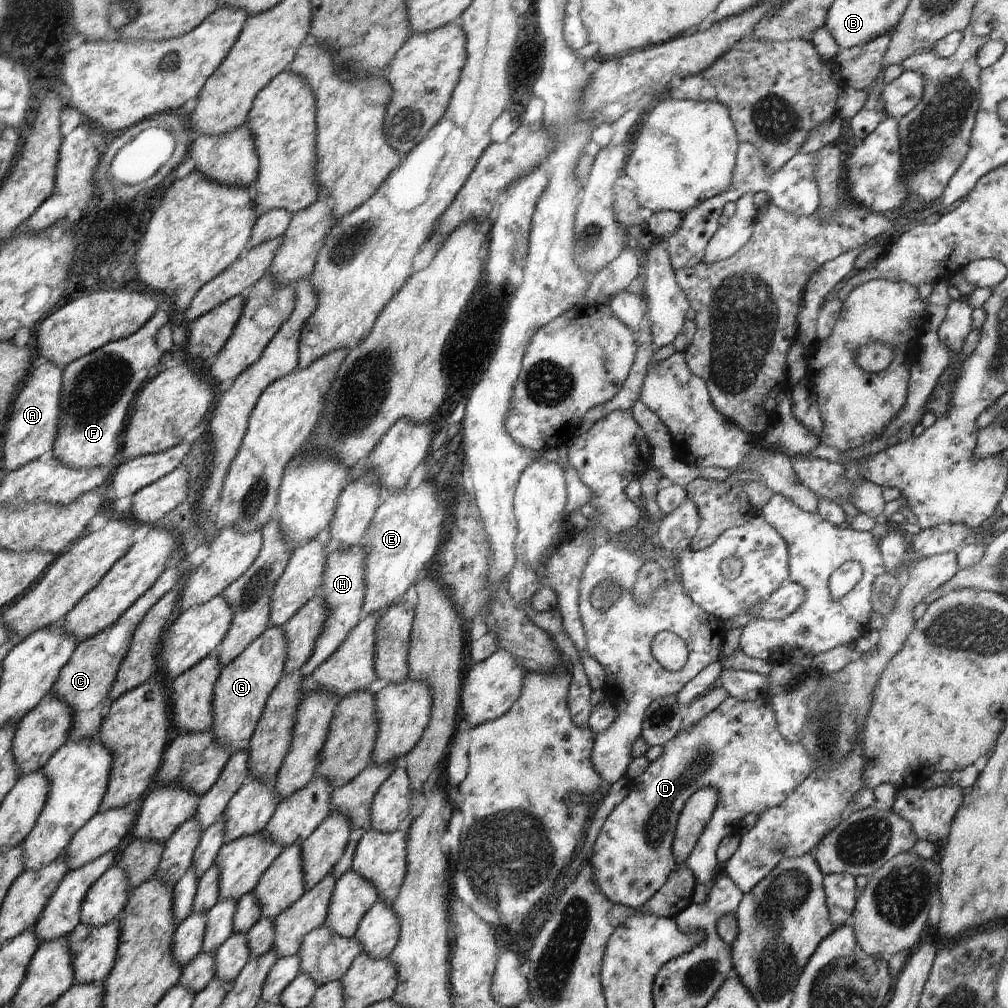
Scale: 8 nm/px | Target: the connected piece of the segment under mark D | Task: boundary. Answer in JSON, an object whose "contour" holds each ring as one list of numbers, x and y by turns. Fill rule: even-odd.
{"contour":[[763,695,763,696,762,696,762,697,760,697,760,698,758,698,758,700,754,700,754,702,750,702,750,701,740,701,740,700,736,700,736,698,734,698,734,697,730,697,730,696,729,696,729,697,728,697,728,698,726,698,726,700,724,700,724,702,722,702,722,704,720,704,720,706,717,706,717,707,716,707,716,708,715,708,715,709,714,709,714,710,712,710,712,712,710,712,710,714,706,714,706,716,704,716,704,718,702,718,702,720,700,720,700,722,698,722,698,724,694,724,694,726,690,726,690,728,686,728,686,730,680,730,680,731,679,731,679,732,678,732,678,734,676,734,676,736,675,736,675,737,674,737,674,738,672,738,672,740,669,740,669,741,668,741,668,742,666,742,666,744,664,744,664,746,663,746,663,748,662,748,662,750,663,750,663,751,662,751,662,754,661,754,661,755,660,755,660,756,659,756,659,757,658,757,658,758,656,758,656,760,653,760,653,761,652,761,652,762,651,762,651,763,650,763,650,764,649,764,649,765,648,765,648,767,647,767,647,770,646,770,646,771,644,771,644,772,643,772,643,773,642,773,642,774,641,774,641,775,640,775,640,776,639,776,639,777,638,777,638,778,636,778,636,779,635,779,635,780,633,780,633,781,629,781,629,782,628,782,628,784,627,784,627,790,628,790,628,794,627,794,627,795,626,795,626,796,625,796,625,797,624,797,624,799,623,799,623,800,622,800,622,801,621,801,621,802,620,802,620,803,619,803,619,804,617,804,617,805,616,805,616,806,615,806,615,807,614,807,614,808,613,808,613,809,612,809,612,811,611,811,611,812,610,812,610,814,609,814,609,815,608,815,608,817,607,817,607,818,606,818,606,820,605,820,605,822,604,822,604,825,603,825,603,826,602,826,602,828,601,828,601,830,600,830,600,832,599,832,599,834,598,834,598,836,597,836,597,838,596,838,596,841,595,841,595,844,594,844,594,846,593,846,593,848,592,848,592,850,593,850,593,852,592,852,592,857,591,857,591,859,590,859,590,861,589,861,589,863,590,863,590,866,592,866,592,874,594,874,594,882,595,882,595,883,596,883,596,886,598,886,598,888,599,888,599,889,600,889,600,892,602,892,602,894,605,894,605,895,606,895,606,898,608,898,608,900,611,900,611,901,612,901,612,902,614,902,614,904,622,904,622,905,623,905,623,906,626,906,626,907,628,907,628,908,632,908,632,910,638,910,638,908,640,908,640,906,644,906,644,904,646,904,646,902,648,902,648,900,650,900,650,898,652,898,652,896,654,896,654,894,656,894,656,892,658,892,658,890,660,890,660,888,662,888,662,886,664,886,664,884,666,884,666,882,667,882,667,880,668,880,668,878,669,878,669,877,670,877,670,876,671,876,671,875,672,875,672,874,673,874,673,873,674,873,674,870,678,870,678,868,680,868,680,866,682,866,682,868,690,868,690,870,692,870,692,872,693,872,693,874,694,874,694,878,695,878,695,879,696,879,696,882,697,882,697,884,708,884,708,882,710,882,710,880,712,880,712,878,713,878,713,877,714,877,714,875,715,875,715,874,716,874,716,868,718,868,718,860,716,860,716,850,718,850,718,846,720,846,720,842,722,842,722,840,724,840,724,838,726,838,726,837,727,837,727,836,735,836,735,835,736,835,736,834,741,834,741,832,740,832,740,831,741,831,741,830,740,830,740,824,741,824,741,823,742,823,742,820,743,820,743,819,744,819,744,818,745,818,745,816,746,816,746,815,747,815,747,814,750,814,750,813,752,813,752,814,756,814,756,816,758,816,758,817,759,817,759,816,760,816,760,815,761,815,761,814,764,814,764,812,766,812,766,810,770,810,770,809,771,809,771,808,776,808,776,807,777,807,777,806,780,806,780,804,782,804,782,802,786,802,786,798,788,798,788,796,790,796,790,794,792,794,792,792,794,792,794,790,796,790,796,789,797,789,797,788,798,788,798,787,799,787,799,786,800,786,800,785,801,785,801,784,802,784,802,783,803,783,803,782,804,782,804,781,805,781,805,780,806,780,806,779,807,779,807,778,808,778,808,777,809,777,809,775,810,775,810,774,811,774,811,773,812,773,812,772,813,772,813,771,814,771,814,766,816,766,816,762,814,762,814,760,812,760,812,758,810,758,810,754,808,754,808,752,806,752,806,748,804,748,804,745,803,745,803,744,802,744,802,743,801,743,801,742,796,742,796,743,794,743,794,744,792,744,792,742,788,742,788,740,786,740,786,738,784,738,784,736,782,736,782,734,780,734,780,732,778,732,778,724,777,724,777,722,776,722,776,717,775,717,775,712,774,712,774,710,773,710,773,708,772,708,772,705,771,705,771,703,770,703,770,699,769,699,769,698,768,698,768,696,766,696,766,695],[703,788,714,788,714,790,716,790,716,792,718,792,718,802,716,802,716,808,714,808,714,812,712,812,712,816,710,816,710,820,708,820,708,824,706,824,706,826,704,826,704,830,702,830,702,834,700,834,700,836,699,836,699,839,698,839,698,842,697,842,697,843,696,843,696,846,695,846,695,847,694,847,694,848,693,848,693,849,692,849,692,852,691,852,691,853,690,853,690,856,688,856,688,860,684,860,684,862,682,862,682,864,680,864,680,866,678,866,678,864,676,864,676,858,674,858,674,853,673,853,673,840,674,840,674,837,675,837,675,832,676,832,676,827,677,827,677,822,678,822,678,819,679,819,679,816,680,816,680,813,681,813,681,812,682,812,682,810,684,810,684,805,685,805,685,804,686,804,686,802,688,802,688,799,689,799,689,798,690,798,690,797,691,797,691,796,692,796,692,794,694,794,694,793,695,793,695,792,698,792,698,790,702,790,702,789,703,789]]}

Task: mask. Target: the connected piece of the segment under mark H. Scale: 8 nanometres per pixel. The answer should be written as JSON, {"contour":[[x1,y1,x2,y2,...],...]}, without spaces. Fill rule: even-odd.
{"contour":[[361,545,352,547,348,552,337,549,325,556,322,584,320,584,318,596,328,606,328,618,324,622,320,636,316,638,316,644,314,644,310,658,300,669,304,678,312,674,320,664,326,662,340,648,340,644,348,638,348,634,354,630,356,624,360,622,360,612,366,592,366,583,364,582,366,576,364,574,366,574,366,554,364,554]]}

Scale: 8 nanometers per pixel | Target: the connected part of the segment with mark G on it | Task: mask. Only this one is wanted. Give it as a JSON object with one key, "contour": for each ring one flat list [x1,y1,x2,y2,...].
{"contour":[[282,626,268,627,236,658,223,666,214,687,212,701,212,734,218,744,232,749,232,754,249,747,256,725,262,716,266,701,284,674,286,638]]}

